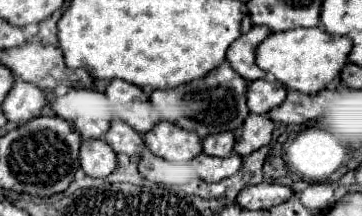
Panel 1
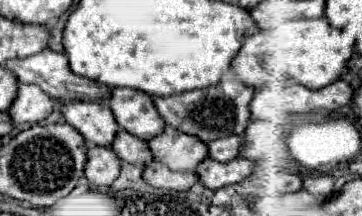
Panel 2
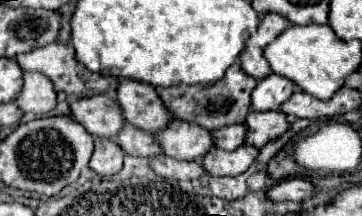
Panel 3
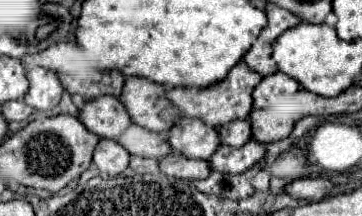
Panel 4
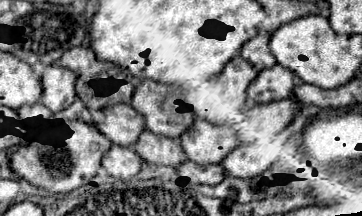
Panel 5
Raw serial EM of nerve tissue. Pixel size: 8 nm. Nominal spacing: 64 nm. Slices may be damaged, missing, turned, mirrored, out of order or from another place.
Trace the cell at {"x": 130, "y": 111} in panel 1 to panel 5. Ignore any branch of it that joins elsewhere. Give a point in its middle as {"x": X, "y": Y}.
{"x": 164, "y": 114}

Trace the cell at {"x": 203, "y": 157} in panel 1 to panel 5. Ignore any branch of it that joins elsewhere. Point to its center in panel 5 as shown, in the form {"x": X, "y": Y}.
{"x": 245, "y": 162}

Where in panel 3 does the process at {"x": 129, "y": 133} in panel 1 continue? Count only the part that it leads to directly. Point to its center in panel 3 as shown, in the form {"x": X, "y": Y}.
{"x": 136, "y": 142}

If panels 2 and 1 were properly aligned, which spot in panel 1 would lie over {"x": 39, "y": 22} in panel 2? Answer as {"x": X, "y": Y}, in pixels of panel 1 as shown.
{"x": 39, "y": 14}

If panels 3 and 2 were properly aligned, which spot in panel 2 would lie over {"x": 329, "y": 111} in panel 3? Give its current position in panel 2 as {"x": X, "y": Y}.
{"x": 329, "y": 103}

